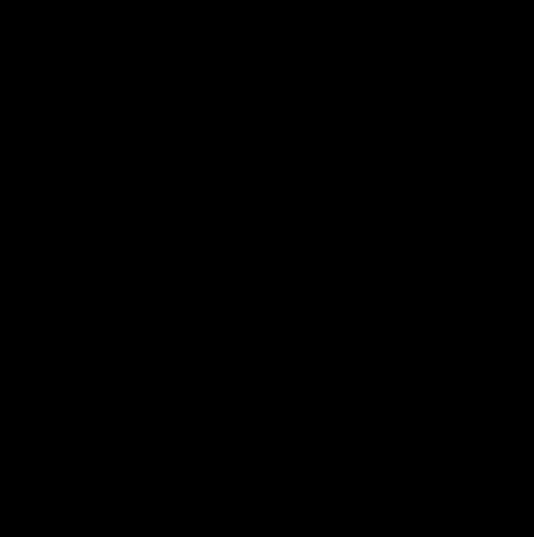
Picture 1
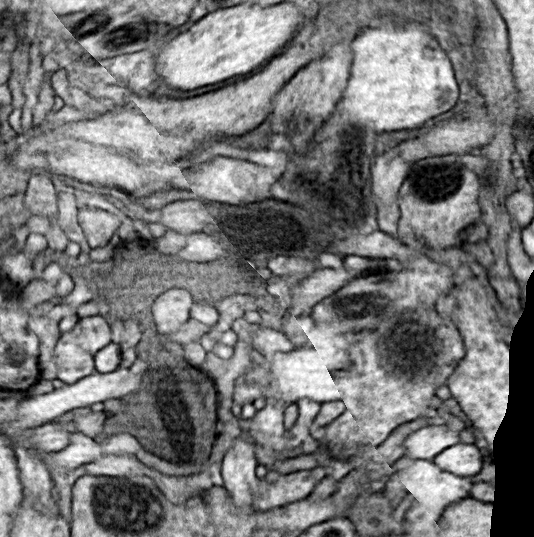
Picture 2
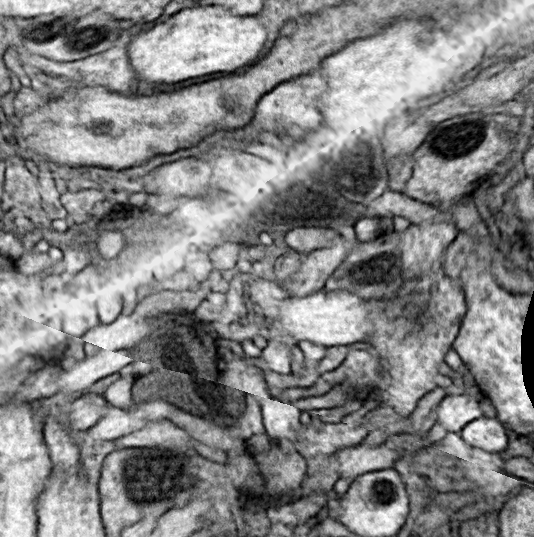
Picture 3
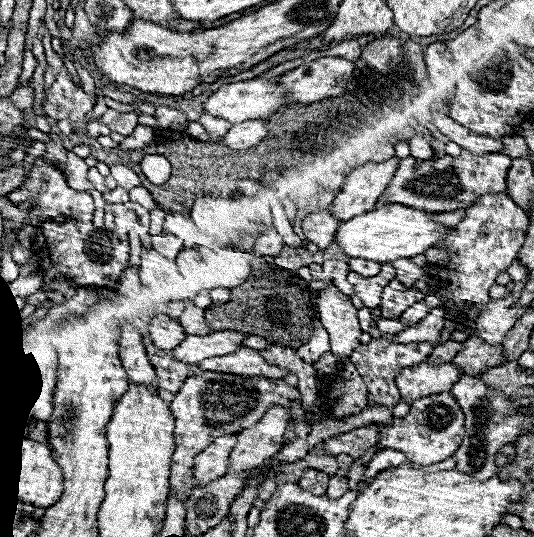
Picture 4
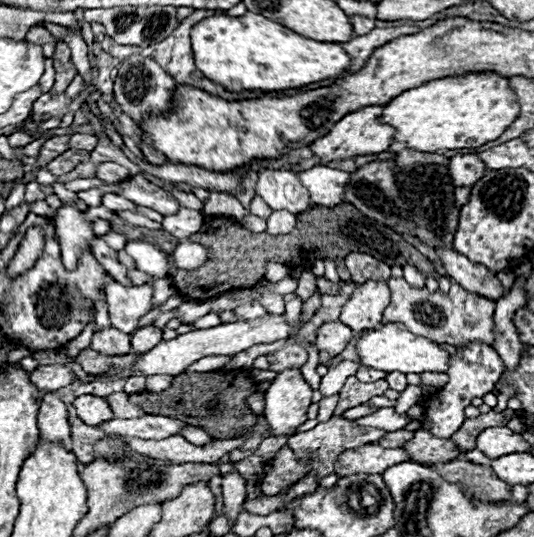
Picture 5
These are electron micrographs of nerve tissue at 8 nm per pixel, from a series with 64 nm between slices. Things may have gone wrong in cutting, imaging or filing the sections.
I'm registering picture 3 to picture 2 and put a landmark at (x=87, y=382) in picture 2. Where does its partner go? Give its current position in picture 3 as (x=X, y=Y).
(x=92, y=334)

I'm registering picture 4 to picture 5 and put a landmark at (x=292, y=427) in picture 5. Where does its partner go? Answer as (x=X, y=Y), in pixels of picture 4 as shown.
(x=349, y=340)

